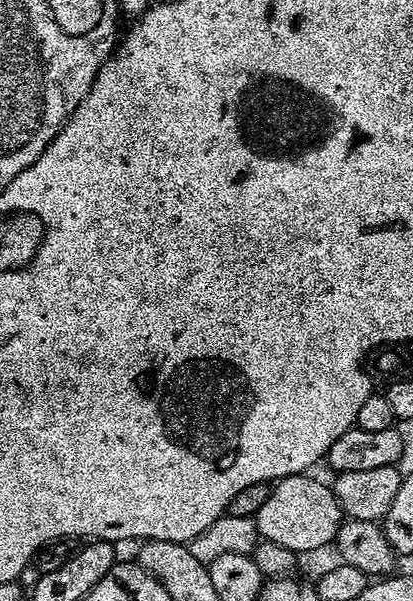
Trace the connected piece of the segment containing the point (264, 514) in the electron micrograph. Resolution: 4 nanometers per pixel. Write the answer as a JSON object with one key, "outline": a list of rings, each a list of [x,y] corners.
{"outline":[[[312,474],[288,475],[269,487],[269,496],[256,513],[257,534],[296,553],[317,551],[336,540],[343,522],[343,512],[328,482],[312,479]]]}

